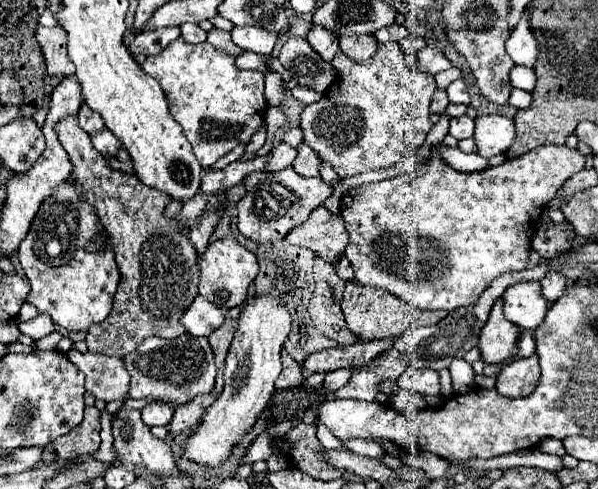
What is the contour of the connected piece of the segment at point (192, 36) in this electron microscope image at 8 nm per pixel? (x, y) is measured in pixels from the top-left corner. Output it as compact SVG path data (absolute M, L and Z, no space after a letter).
M184 23L184 25L180 27L180 37L182 37L186 43L198 45L198 43L204 43L204 41L206 41L206 31L202 31L198 25Z

